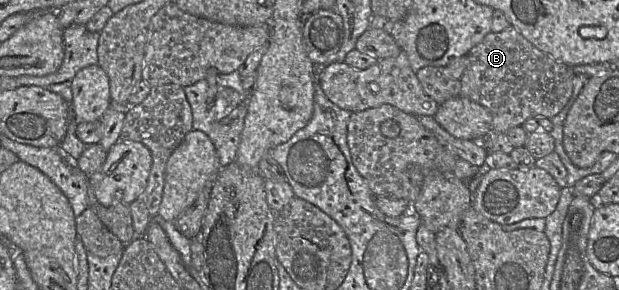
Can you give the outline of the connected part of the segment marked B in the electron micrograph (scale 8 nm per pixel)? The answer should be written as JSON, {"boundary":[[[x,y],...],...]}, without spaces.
{"boundary":[[[510,25],[501,32],[489,32],[467,54],[468,64],[459,79],[460,96],[479,103],[492,115],[492,131],[506,133],[510,128],[521,126],[527,119],[537,116],[551,118],[567,104],[573,91],[573,66],[556,61],[533,46],[515,27]]]}

